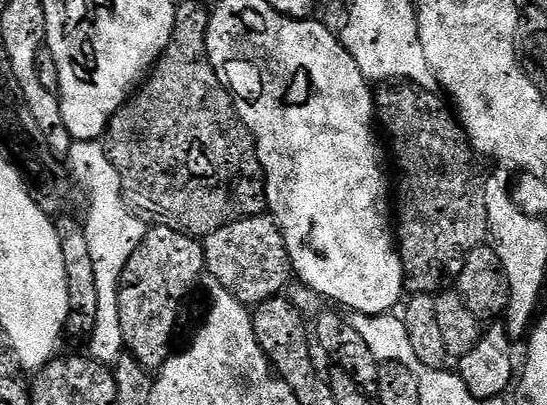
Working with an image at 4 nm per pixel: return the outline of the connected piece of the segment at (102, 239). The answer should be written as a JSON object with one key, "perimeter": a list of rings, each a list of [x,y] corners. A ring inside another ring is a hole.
{"perimeter":[[[103,140],[73,141],[66,158],[66,168],[75,184],[88,200],[88,221],[83,222],[86,243],[90,243],[90,255],[94,262],[94,279],[98,286],[98,319],[94,319],[94,331],[87,338],[87,356],[106,366],[113,366],[118,358],[125,356],[122,319],[118,315],[120,276],[130,263],[130,255],[142,243],[146,232],[145,222],[129,209],[122,195],[122,183],[114,163],[110,163]]]}

